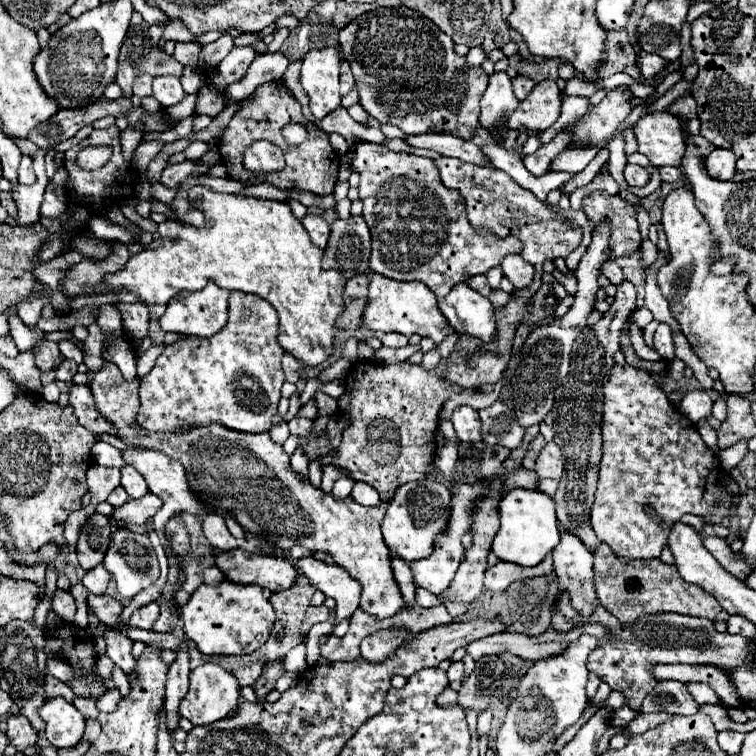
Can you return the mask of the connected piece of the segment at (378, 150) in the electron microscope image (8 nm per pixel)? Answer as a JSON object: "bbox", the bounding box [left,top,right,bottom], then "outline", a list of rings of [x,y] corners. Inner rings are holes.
{"bbox":[352,142,522,298],"outline":[[[358,142],[352,166],[360,172],[360,200],[364,202],[362,216],[372,234],[370,270],[384,274],[386,278],[404,282],[420,280],[436,294],[436,298],[442,298],[448,296],[454,284],[476,274],[486,274],[490,268],[498,266],[506,254],[522,250],[516,236],[498,240],[492,232],[486,232],[486,228],[472,228],[466,220],[466,202],[458,196],[458,192],[442,184],[432,158],[392,152],[384,144]]]}

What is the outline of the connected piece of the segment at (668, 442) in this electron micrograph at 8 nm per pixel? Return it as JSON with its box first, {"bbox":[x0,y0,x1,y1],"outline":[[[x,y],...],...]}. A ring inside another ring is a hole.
{"bbox":[590,364,730,558],"outline":[[[614,364],[612,376],[604,386],[602,436],[604,454],[590,524],[596,536],[620,558],[658,558],[666,546],[666,530],[686,512],[702,516],[708,524],[720,524],[730,514],[730,496],[718,482],[722,470],[716,454],[706,448],[696,424],[668,402],[646,370]],[[710,492],[722,492],[722,508],[710,508]],[[644,504],[652,506],[664,522],[658,524],[650,518],[642,508]]]}

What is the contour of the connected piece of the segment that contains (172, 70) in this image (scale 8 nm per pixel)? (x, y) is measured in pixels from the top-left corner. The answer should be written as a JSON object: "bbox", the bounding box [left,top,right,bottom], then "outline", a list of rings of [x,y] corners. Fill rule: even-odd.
{"bbox":[116,12,184,98],"outline":[[[134,12],[128,34],[126,34],[126,40],[124,40],[122,48],[120,48],[120,60],[118,60],[118,72],[116,72],[116,84],[122,88],[124,98],[132,98],[132,82],[140,74],[152,74],[152,76],[156,76],[156,74],[158,76],[172,74],[172,76],[180,78],[182,70],[184,70],[184,64],[180,64],[174,56],[168,56],[158,44],[152,44],[146,28],[148,28],[146,20],[138,12]]]}

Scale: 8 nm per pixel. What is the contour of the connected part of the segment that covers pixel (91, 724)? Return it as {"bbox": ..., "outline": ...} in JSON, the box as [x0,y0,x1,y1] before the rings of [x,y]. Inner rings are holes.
{"bbox":[82,720,101,742],"outline":[[[87,720],[82,740],[93,742],[101,732],[101,725],[97,720]]]}

